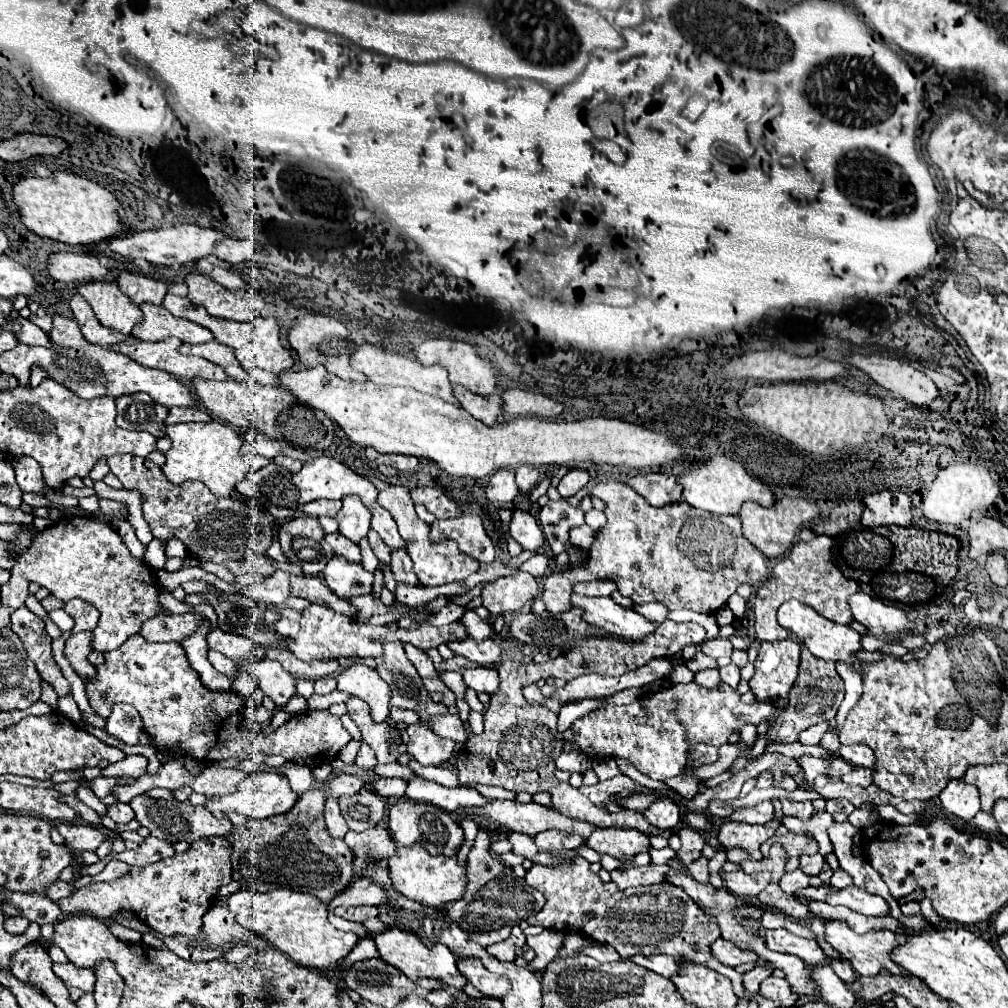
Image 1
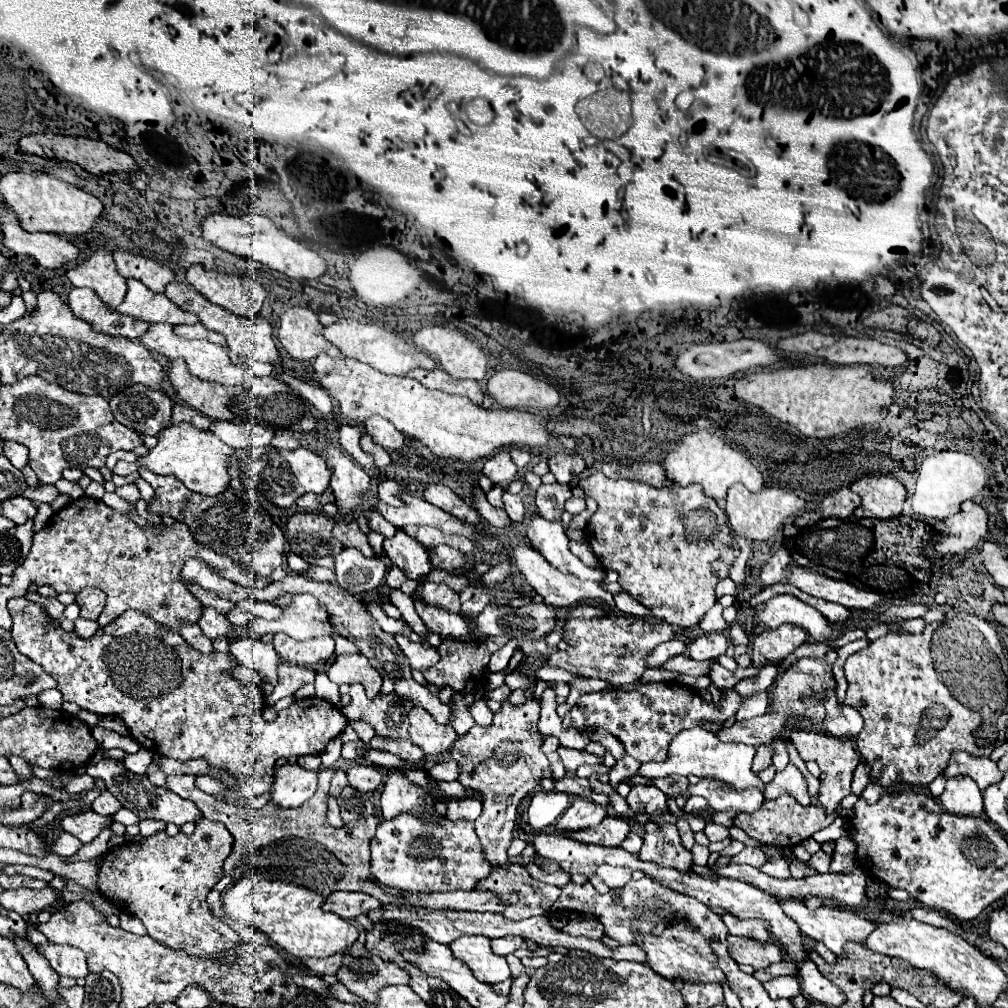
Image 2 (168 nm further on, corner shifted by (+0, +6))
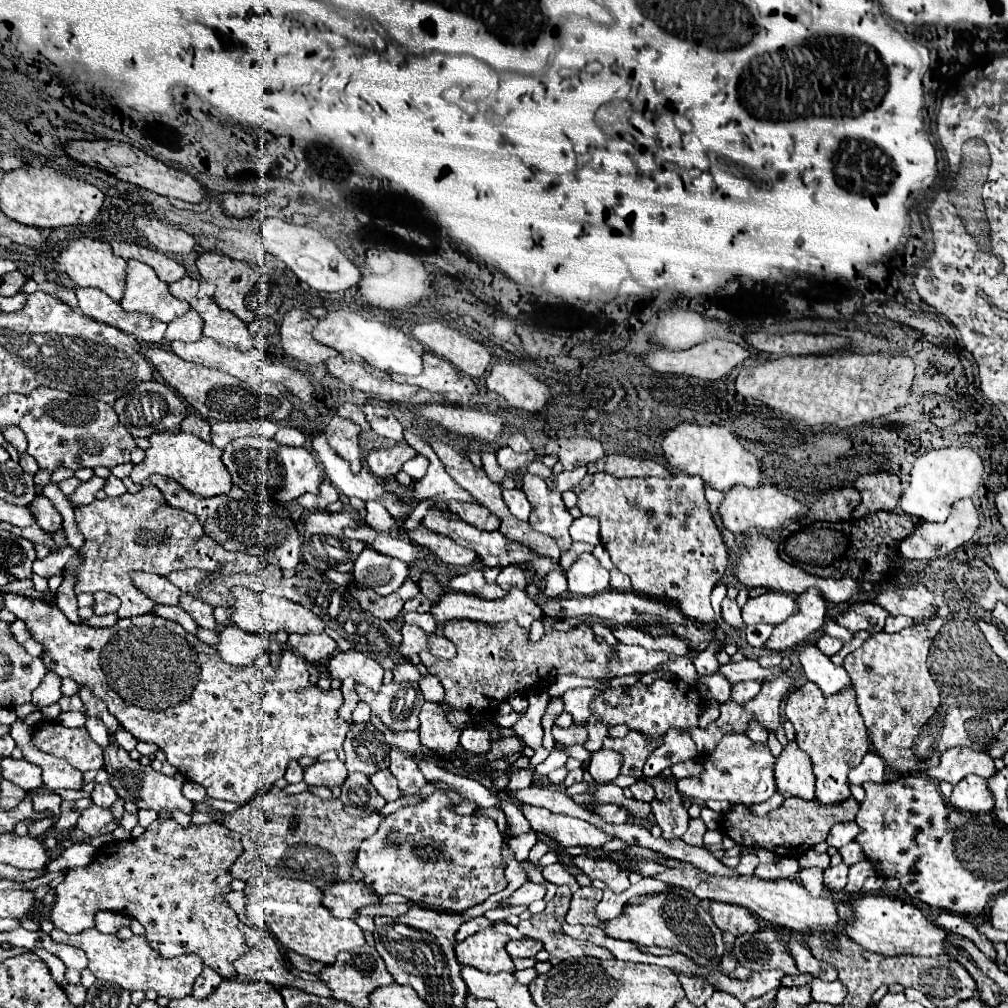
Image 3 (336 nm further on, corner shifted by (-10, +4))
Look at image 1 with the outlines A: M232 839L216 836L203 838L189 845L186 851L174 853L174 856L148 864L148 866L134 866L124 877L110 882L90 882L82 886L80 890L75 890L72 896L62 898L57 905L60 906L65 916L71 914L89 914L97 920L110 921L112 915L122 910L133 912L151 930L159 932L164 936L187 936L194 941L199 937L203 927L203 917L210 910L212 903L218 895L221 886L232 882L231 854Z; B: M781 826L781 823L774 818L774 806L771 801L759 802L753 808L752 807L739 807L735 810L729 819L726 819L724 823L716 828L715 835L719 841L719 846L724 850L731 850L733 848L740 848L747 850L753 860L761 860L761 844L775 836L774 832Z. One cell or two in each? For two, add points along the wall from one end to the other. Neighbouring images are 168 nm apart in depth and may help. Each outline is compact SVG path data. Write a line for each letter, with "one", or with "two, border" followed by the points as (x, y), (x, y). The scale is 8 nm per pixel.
A: one
B: two, border (729, 819), (751, 824), (766, 823), (770, 819), (774, 819)

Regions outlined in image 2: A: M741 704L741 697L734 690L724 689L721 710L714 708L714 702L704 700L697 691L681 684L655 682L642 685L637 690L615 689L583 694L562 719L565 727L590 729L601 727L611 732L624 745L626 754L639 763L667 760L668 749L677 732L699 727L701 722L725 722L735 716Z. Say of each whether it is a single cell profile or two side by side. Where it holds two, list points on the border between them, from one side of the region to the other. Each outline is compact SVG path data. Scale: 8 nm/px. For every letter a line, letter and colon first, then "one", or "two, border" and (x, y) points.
A: one

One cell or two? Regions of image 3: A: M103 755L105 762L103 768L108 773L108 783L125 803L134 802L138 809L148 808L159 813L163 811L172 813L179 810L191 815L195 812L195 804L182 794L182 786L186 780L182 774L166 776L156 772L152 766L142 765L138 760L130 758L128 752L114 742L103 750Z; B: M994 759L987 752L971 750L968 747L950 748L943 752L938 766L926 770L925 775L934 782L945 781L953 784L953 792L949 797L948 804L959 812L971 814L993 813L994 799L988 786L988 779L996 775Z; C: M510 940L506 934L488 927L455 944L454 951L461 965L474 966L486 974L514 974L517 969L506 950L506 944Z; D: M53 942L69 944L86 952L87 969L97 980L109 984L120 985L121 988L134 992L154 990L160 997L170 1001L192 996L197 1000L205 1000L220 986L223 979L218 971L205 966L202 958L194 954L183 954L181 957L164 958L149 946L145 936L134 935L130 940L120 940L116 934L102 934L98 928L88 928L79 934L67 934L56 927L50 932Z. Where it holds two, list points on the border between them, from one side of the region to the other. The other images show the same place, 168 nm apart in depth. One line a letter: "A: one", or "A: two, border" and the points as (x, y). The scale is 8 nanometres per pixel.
A: one
B: two, border (986, 781), (980, 775), (969, 774), (965, 775), (954, 785)
C: one
D: two, border (205, 966), (193, 982), (191, 995)

